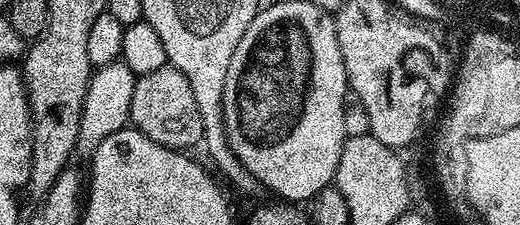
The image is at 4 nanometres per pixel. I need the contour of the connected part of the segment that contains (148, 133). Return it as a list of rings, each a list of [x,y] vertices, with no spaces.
[[[170,64],[157,67],[157,71],[149,71],[149,75],[135,78],[130,124],[140,129],[144,137],[153,139],[153,143],[161,143],[170,149],[191,151],[203,139],[201,114],[193,99],[189,80]]]

